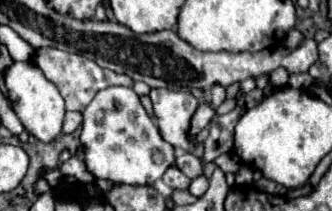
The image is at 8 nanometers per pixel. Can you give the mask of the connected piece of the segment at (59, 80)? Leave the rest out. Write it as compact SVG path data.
M40 47L40 49L36 49L34 55L32 55L32 63L36 67L40 67L44 77L58 87L60 95L66 101L68 111L84 111L100 89L106 89L106 87L112 87L112 85L126 85L126 87L134 85L134 81L130 77L112 73L110 69L102 69L94 61L90 61L90 59L78 55L78 53L60 51L56 47Z

